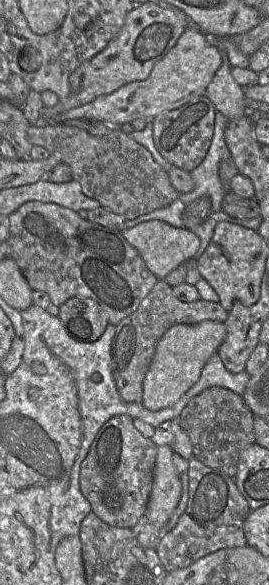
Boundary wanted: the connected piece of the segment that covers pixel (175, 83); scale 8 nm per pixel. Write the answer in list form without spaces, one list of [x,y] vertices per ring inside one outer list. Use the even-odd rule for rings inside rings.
[[[190,23],[176,45],[154,65],[146,80],[128,83],[111,94],[66,110],[56,118],[64,118],[65,121],[96,120],[117,128],[137,119],[152,120],[165,111],[181,107],[195,97],[204,96],[222,63],[220,51],[208,42],[206,34]]]

